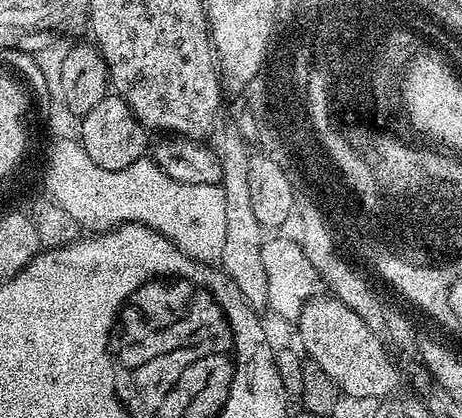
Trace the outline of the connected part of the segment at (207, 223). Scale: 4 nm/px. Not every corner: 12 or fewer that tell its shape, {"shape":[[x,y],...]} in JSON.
{"shape":[[45,152],[45,189],[90,233],[139,223],[197,263],[224,249],[224,193],[153,158]]}

